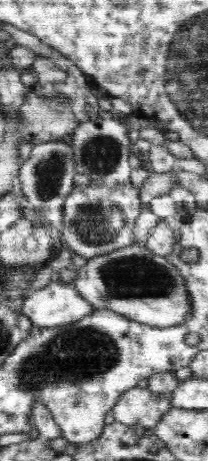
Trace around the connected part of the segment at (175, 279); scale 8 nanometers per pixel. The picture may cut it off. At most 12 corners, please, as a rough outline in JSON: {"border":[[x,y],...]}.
{"border":[[145,244],[88,258],[94,311],[167,328],[191,310],[179,269]]}

